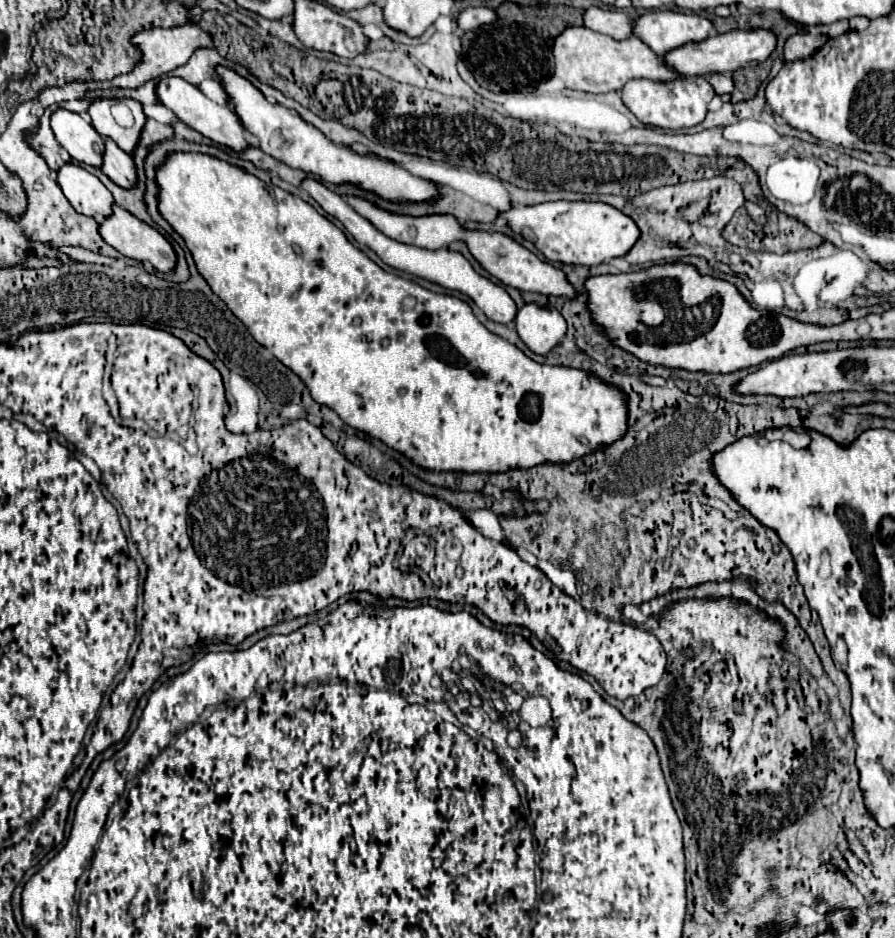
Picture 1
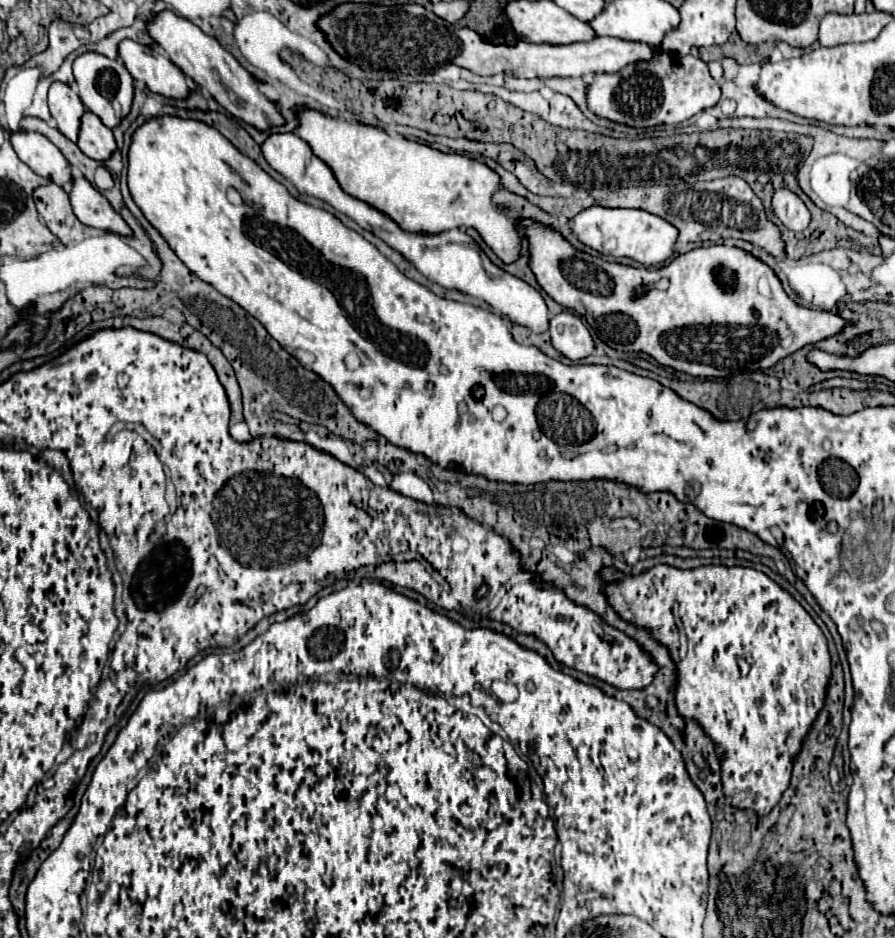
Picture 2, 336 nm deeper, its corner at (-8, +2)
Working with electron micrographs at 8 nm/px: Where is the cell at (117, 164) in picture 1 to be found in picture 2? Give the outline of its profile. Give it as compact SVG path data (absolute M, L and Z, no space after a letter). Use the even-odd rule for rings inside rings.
M86 112L82 116L82 126L80 126L80 136L78 136L78 148L92 160L104 162L112 156L112 152L116 150L116 140L110 128L106 128L102 124L102 120L92 114Z

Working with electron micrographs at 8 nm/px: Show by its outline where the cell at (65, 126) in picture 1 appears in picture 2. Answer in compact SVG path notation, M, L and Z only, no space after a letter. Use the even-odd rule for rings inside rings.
M54 82L48 90L48 104L50 104L50 114L56 120L58 130L72 142L78 140L82 116L86 112L78 92L62 82Z

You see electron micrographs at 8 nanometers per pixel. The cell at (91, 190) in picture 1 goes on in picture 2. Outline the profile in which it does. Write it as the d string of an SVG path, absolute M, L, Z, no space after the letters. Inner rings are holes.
M16 132L10 138L18 158L28 164L36 174L52 180L58 186L66 186L72 182L70 162L62 156L62 152L42 134L36 132Z

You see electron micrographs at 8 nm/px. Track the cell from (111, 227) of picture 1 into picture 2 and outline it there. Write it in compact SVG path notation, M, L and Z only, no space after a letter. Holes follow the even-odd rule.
M86 178L72 180L70 202L72 202L74 214L82 224L100 228L106 232L114 232L118 236L132 236L132 230L124 222L124 218L110 206L110 202Z

